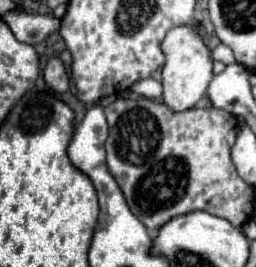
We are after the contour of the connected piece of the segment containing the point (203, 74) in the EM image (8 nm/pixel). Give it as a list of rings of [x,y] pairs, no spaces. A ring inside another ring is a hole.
[[[189,27],[171,29],[163,41],[163,49],[167,57],[163,67],[163,101],[175,113],[193,109],[197,101],[205,97],[209,81],[213,79],[213,59],[209,57],[211,51],[205,47],[199,33],[193,33]]]

